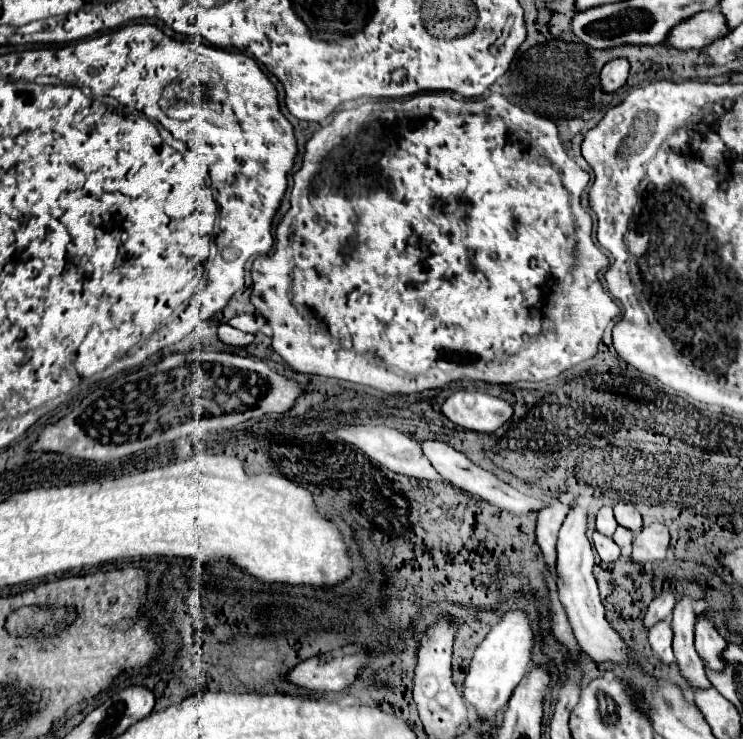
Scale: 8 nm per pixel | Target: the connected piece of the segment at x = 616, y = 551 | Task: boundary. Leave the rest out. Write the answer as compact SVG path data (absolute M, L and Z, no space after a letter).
M593 532L593 548L599 554L601 562L615 562L621 554L621 548L607 536L603 536L601 532Z

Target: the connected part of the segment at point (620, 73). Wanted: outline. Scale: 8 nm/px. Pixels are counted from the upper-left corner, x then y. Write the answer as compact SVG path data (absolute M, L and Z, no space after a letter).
M621 58L611 60L601 70L601 88L605 92L613 92L625 84L627 76L629 76L629 62Z

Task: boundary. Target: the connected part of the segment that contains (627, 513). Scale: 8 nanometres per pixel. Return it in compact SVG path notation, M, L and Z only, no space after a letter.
M617 504L615 506L615 518L617 518L619 526L625 526L625 528L629 528L633 532L639 532L643 528L641 514L631 504Z

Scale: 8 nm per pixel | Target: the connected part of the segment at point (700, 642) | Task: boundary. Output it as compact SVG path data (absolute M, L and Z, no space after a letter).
M707 612L697 614L695 620L695 648L697 654L703 658L703 662L713 668L713 670L721 670L725 660L723 660L723 650L725 650L727 642L723 640L723 636L719 636L715 624L707 618Z

